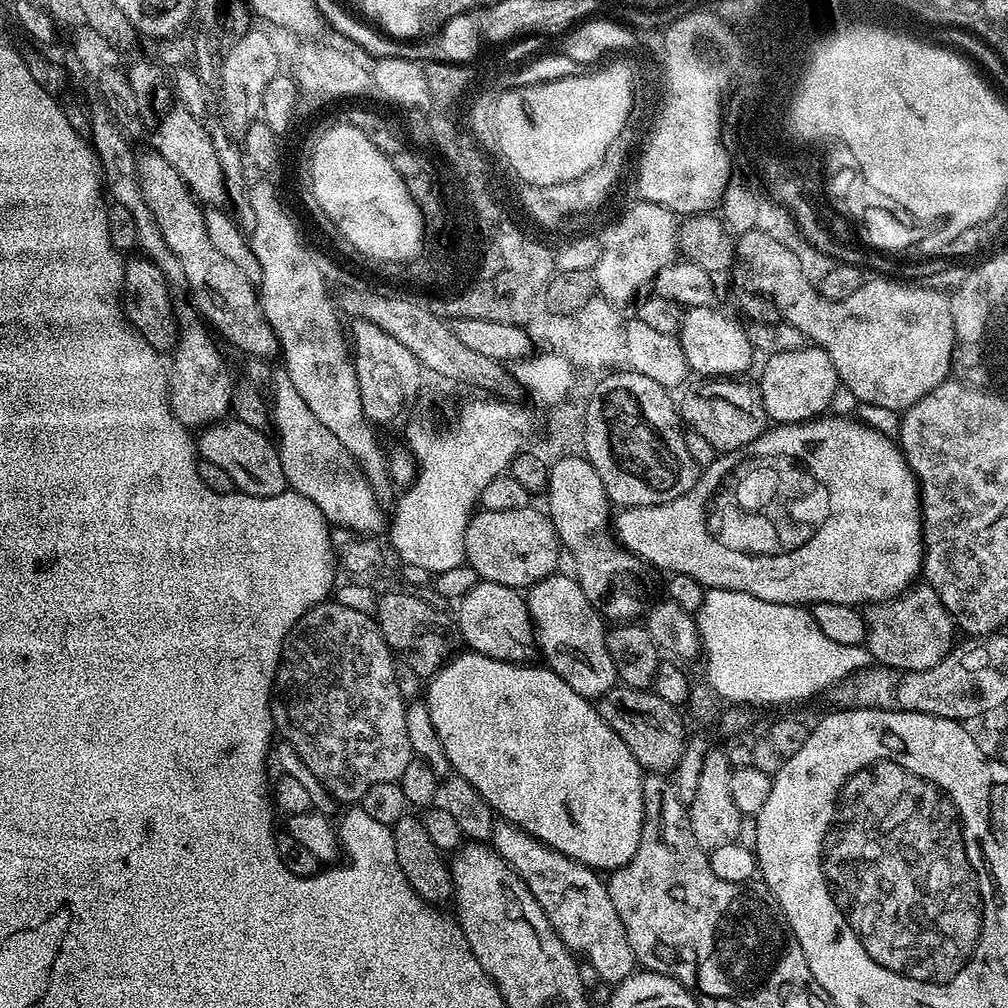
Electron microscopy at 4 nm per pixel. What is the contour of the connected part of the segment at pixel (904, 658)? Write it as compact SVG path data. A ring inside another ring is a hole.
M927 582L917 583L893 600L867 605L864 621L868 631L866 647L869 657L877 665L904 672L930 670L937 666L952 651L952 635L958 632L952 615L946 606L942 606L942 598L938 598Z

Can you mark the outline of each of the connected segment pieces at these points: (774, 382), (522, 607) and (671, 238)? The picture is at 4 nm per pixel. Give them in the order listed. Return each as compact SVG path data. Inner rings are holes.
M815 346L774 354L762 366L758 379L760 401L769 421L776 424L804 424L825 415L831 409L828 407L836 396L836 388L841 387L840 375L834 370L834 362L830 362L830 354Z
M480 580L474 586L474 590L470 590L470 594L466 594L458 602L460 613L456 616L456 624L460 627L460 636L465 640L467 647L471 651L489 656L495 660L509 660L511 664L527 664L537 655L536 632L532 629L532 619L528 613L527 599L517 589L507 588L498 582L490 582L489 580Z
M638 202L622 224L608 232L604 240L604 260L598 268L602 290L612 300L637 299L640 290L653 283L664 267L673 264L678 253L678 226L675 215L660 204Z

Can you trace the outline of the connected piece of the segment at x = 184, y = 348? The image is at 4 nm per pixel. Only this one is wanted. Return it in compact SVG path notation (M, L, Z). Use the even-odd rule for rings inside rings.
M191 302L177 303L175 310L176 321L180 323L180 338L176 341L174 355L171 357L172 364L170 360L168 407L185 428L203 430L229 415L234 377L219 346L212 341L213 333L197 312L196 305Z

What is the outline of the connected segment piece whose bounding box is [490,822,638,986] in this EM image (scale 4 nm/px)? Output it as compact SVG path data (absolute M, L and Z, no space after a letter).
M507 822L495 825L490 840L496 852L519 874L522 882L526 882L530 894L538 898L538 906L542 906L550 926L554 926L569 952L580 958L585 956L589 966L608 986L621 984L632 975L638 964L636 956L630 950L622 918L618 918L614 902L610 902L608 885L599 871L546 847L540 840Z

